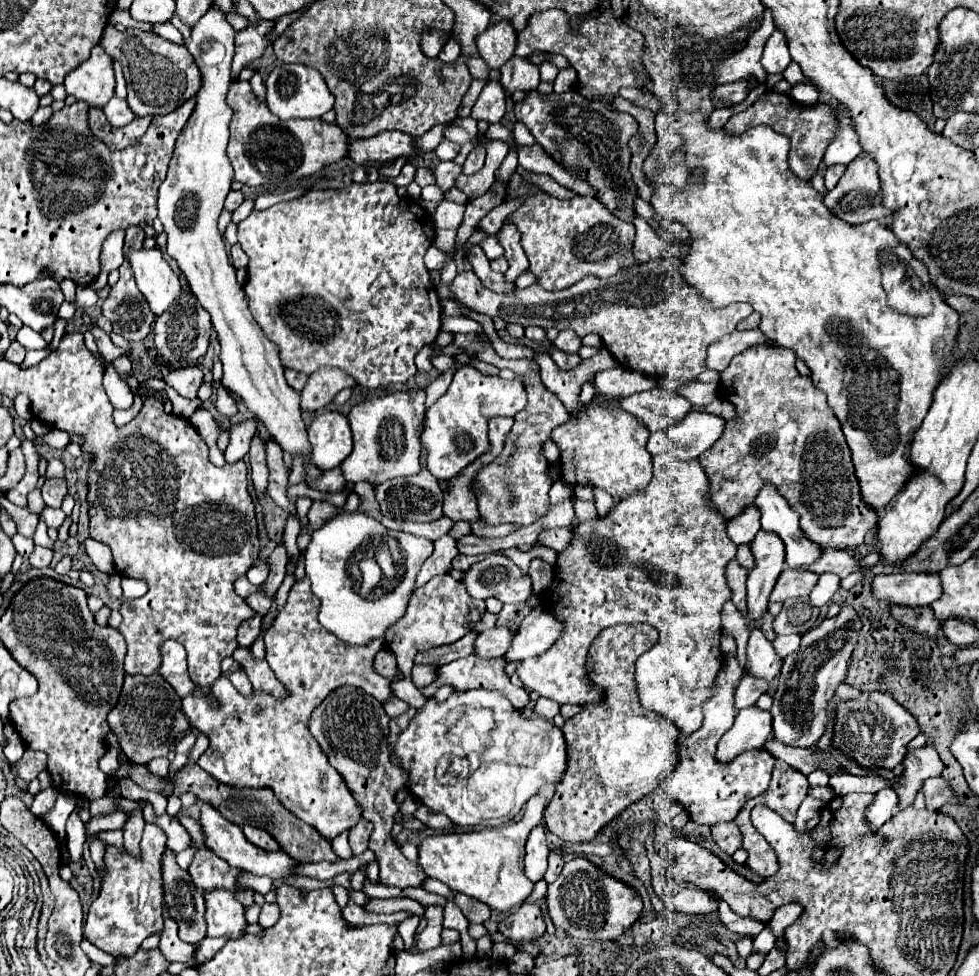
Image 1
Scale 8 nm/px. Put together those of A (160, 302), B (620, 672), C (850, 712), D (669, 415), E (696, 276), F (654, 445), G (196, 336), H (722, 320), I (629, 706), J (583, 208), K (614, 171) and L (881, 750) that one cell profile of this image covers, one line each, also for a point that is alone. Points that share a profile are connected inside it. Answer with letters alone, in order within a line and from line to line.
A
B I
C L
D
E
F
G
H
J
K

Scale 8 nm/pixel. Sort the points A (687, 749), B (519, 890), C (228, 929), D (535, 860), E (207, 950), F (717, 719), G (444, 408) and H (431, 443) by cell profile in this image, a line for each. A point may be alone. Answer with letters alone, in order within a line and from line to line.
A F
B
C
D
E
G H

